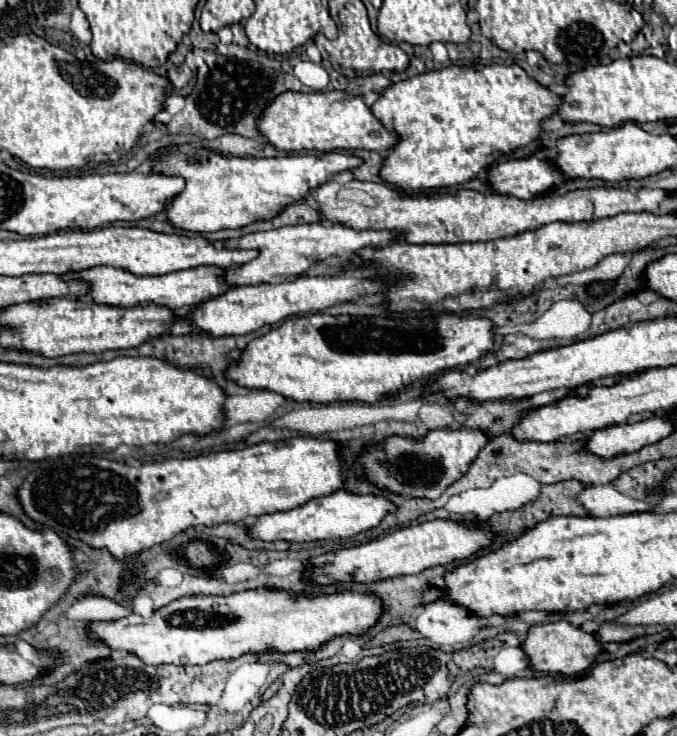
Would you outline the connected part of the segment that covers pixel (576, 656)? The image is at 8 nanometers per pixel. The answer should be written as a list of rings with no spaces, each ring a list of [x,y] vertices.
[[[548,622],[548,624],[530,626],[526,640],[522,642],[520,648],[524,650],[530,662],[530,668],[538,672],[552,672],[552,674],[564,674],[564,676],[582,674],[602,652],[600,642],[596,640],[594,634],[586,634],[578,626],[572,626],[568,622]]]

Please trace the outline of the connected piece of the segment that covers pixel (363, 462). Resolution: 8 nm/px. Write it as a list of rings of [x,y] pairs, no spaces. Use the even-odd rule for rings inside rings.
[[[432,430],[422,440],[408,440],[392,436],[380,448],[366,450],[354,460],[356,472],[366,476],[380,488],[388,488],[396,494],[416,498],[438,498],[452,482],[466,474],[468,464],[476,458],[478,450],[486,444],[486,434],[480,430]]]

